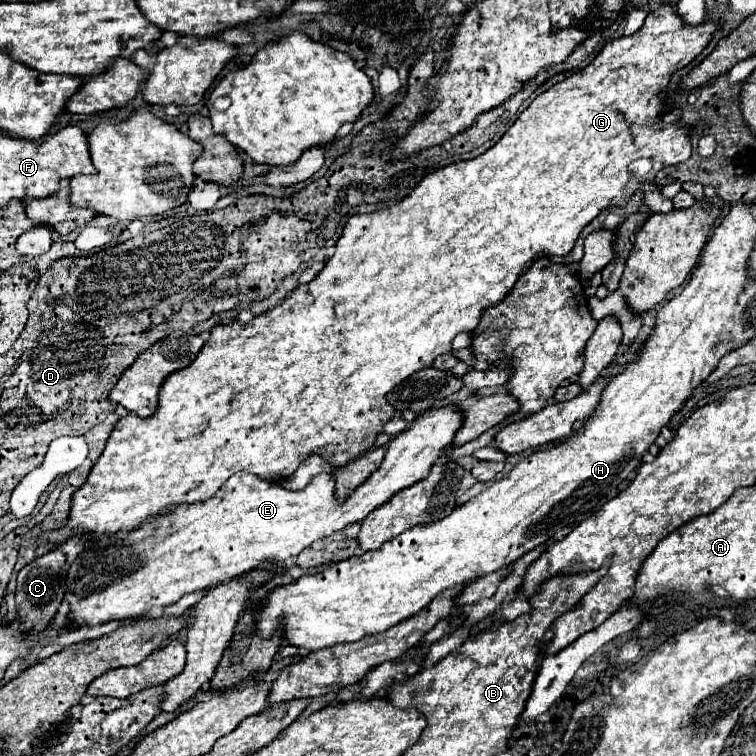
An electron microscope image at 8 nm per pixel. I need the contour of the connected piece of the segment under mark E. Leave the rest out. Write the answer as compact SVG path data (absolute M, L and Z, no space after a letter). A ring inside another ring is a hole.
M451 405L421 413L407 431L399 433L399 437L395 437L389 443L381 467L343 503L337 503L333 497L335 477L329 473L317 475L301 491L287 491L277 483L269 483L251 473L239 471L223 483L223 487L217 491L215 497L201 503L175 507L171 515L163 517L159 527L155 527L155 535L151 535L151 527L147 525L131 533L115 533L97 539L79 553L79 557L69 567L65 579L67 583L65 599L69 601L71 607L67 619L71 623L71 629L79 629L83 625L87 627L103 625L109 621L135 621L153 607L167 607L187 593L215 587L219 583L229 581L231 577L239 577L251 569L257 569L261 561L285 563L297 557L313 541L333 535L335 531L345 529L349 523L367 517L367 513L371 513L387 499L391 499L395 491L401 491L425 479L431 465L443 457L443 449L449 449L453 445L453 435L461 427L461 421L463 417Z

